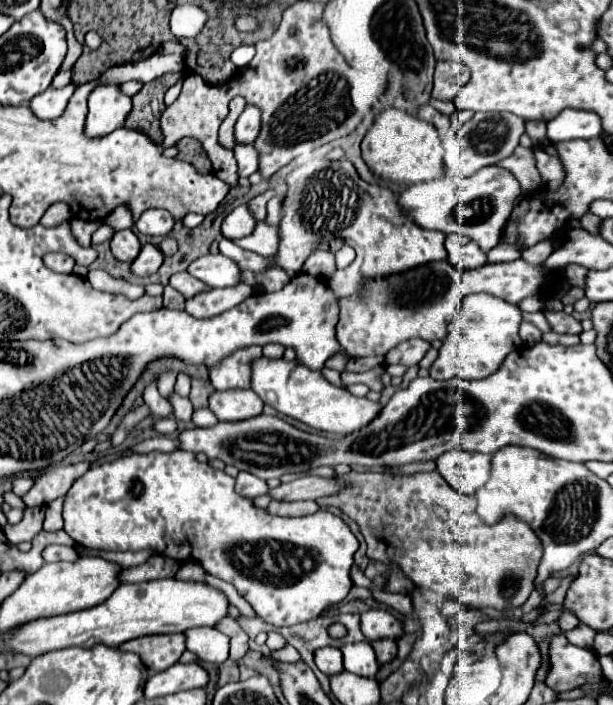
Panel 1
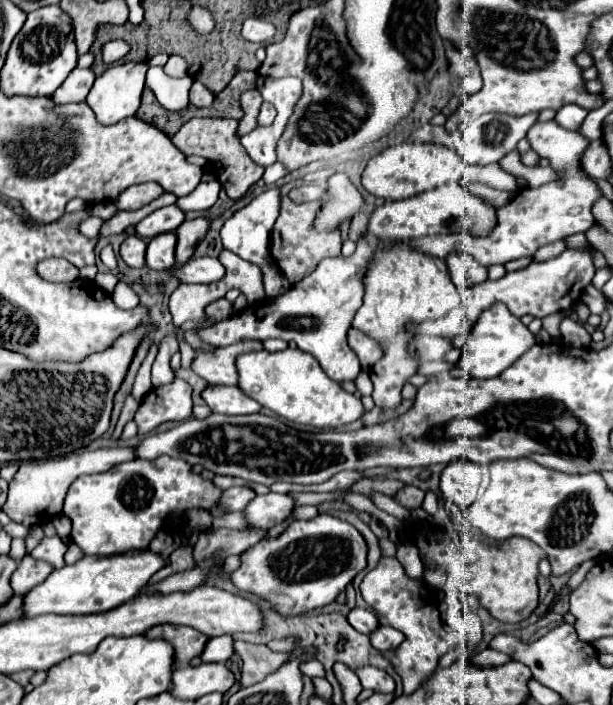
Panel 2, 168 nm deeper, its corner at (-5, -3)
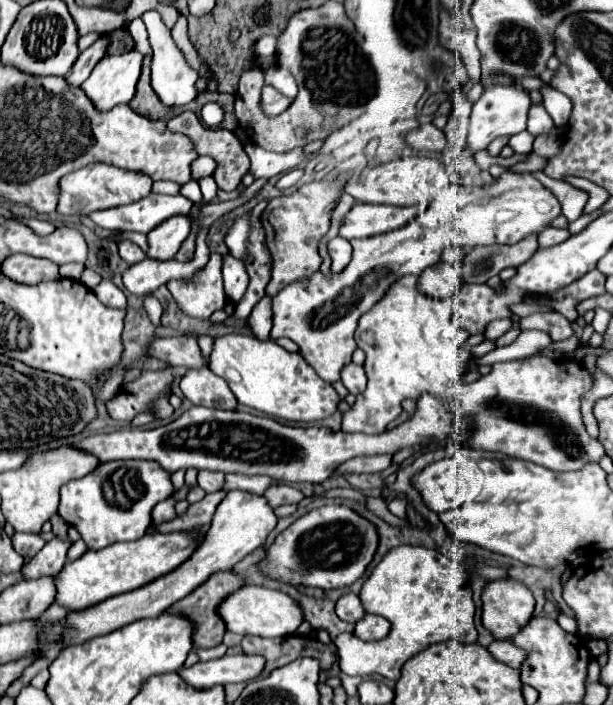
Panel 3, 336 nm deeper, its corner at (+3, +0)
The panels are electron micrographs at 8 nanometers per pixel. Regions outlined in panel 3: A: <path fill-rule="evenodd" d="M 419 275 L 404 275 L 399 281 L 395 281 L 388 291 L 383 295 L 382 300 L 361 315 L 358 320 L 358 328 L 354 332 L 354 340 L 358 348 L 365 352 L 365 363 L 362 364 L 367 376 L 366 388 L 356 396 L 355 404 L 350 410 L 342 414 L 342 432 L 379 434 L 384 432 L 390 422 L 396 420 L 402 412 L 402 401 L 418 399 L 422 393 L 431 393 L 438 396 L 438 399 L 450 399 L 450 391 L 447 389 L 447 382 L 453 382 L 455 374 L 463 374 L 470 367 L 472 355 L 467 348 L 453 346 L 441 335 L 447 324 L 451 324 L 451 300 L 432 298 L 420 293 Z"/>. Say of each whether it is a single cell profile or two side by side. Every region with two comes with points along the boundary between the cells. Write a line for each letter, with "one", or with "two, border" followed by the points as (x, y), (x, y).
A: one

